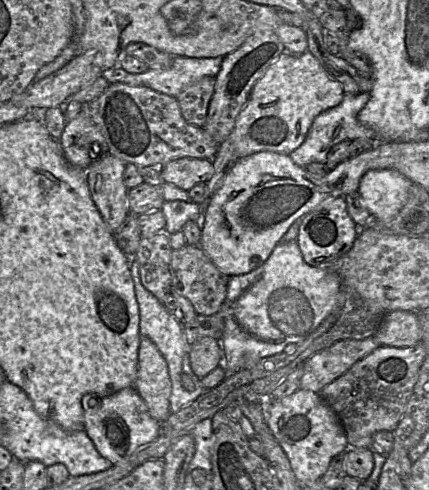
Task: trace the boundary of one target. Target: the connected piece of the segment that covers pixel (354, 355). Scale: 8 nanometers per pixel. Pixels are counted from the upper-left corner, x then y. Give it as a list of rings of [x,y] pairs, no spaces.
[[[375,337],[342,340],[317,352],[303,364],[300,388],[320,393],[324,387],[345,374],[356,362],[380,346]]]

